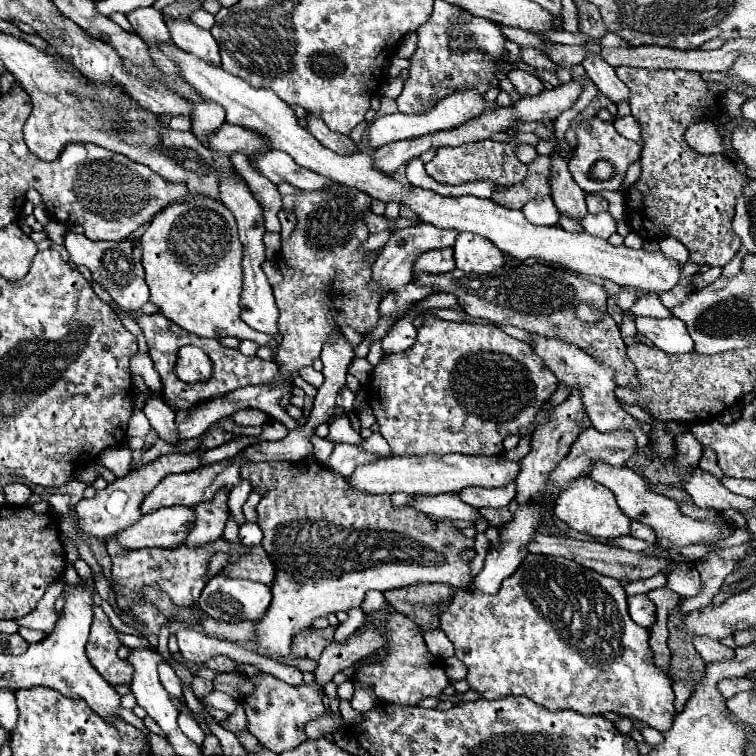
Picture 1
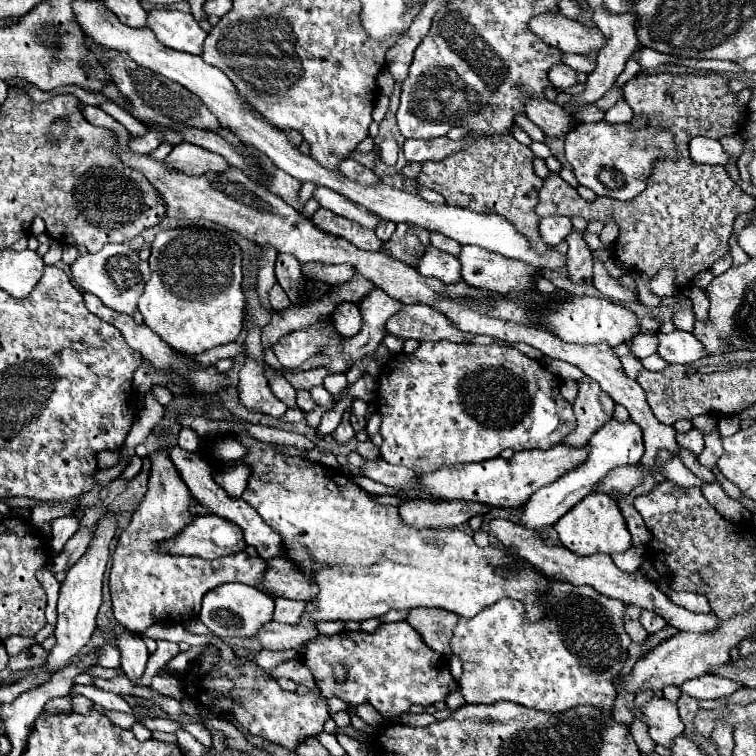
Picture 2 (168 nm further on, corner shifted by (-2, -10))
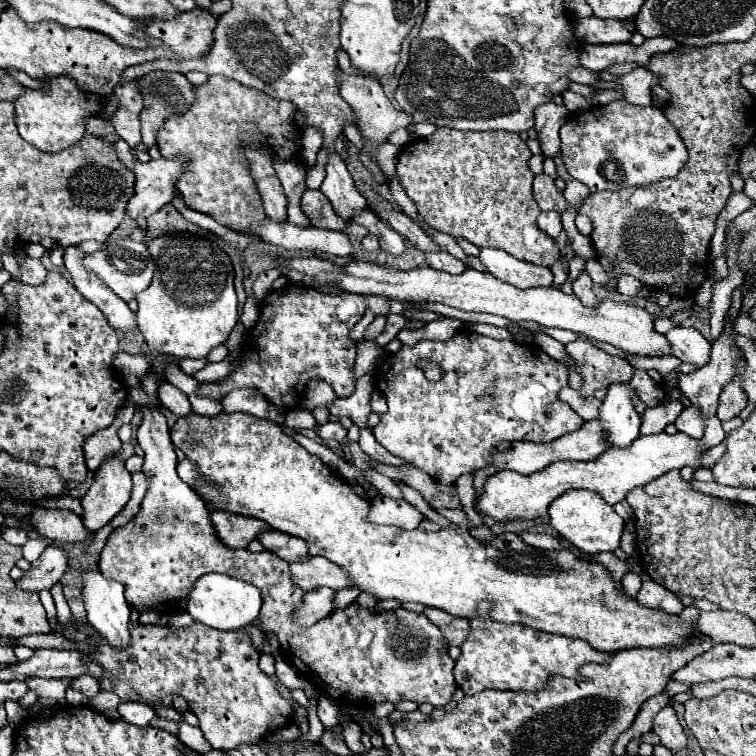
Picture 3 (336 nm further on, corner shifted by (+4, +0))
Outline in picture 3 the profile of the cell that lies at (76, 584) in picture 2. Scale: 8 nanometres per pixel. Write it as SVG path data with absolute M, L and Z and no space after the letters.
M116 454L106 456L96 470L90 490L82 498L84 526L90 532L98 532L126 506L130 492L132 474L124 468L124 462Z

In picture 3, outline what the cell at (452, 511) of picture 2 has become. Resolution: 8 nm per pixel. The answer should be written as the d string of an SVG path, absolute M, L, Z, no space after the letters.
M376 496L370 502L368 522L396 526L402 530L414 530L414 528L418 528L420 520L422 520L422 514L412 504L408 504L404 500L392 500L386 496Z

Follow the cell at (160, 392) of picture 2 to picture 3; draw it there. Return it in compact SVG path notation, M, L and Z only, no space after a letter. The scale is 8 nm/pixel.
M162 382L160 384L158 398L160 398L162 406L168 408L176 416L188 416L190 410L192 410L192 406L188 402L188 396L184 392L180 392L176 386L168 384L168 382Z

